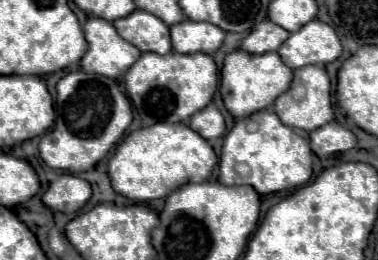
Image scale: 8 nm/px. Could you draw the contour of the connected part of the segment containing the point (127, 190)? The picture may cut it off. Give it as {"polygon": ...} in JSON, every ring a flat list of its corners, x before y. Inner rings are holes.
{"polygon":[[160,121,132,131,118,143,108,161,108,175,116,193,134,201,152,201,166,197,188,181,206,181,216,163,218,157,204,137,184,123]]}

